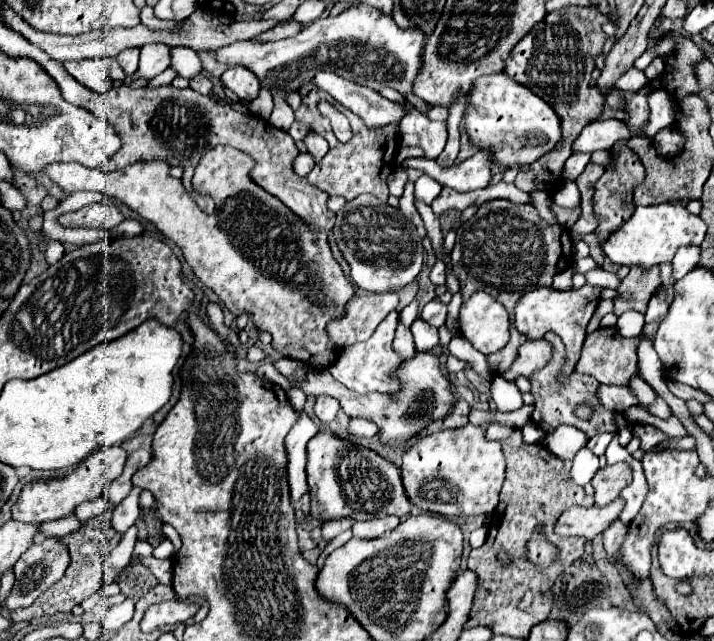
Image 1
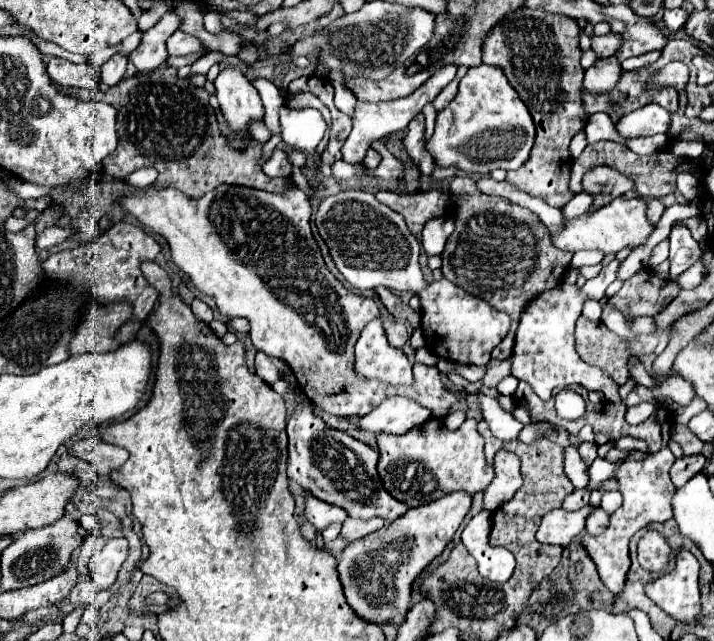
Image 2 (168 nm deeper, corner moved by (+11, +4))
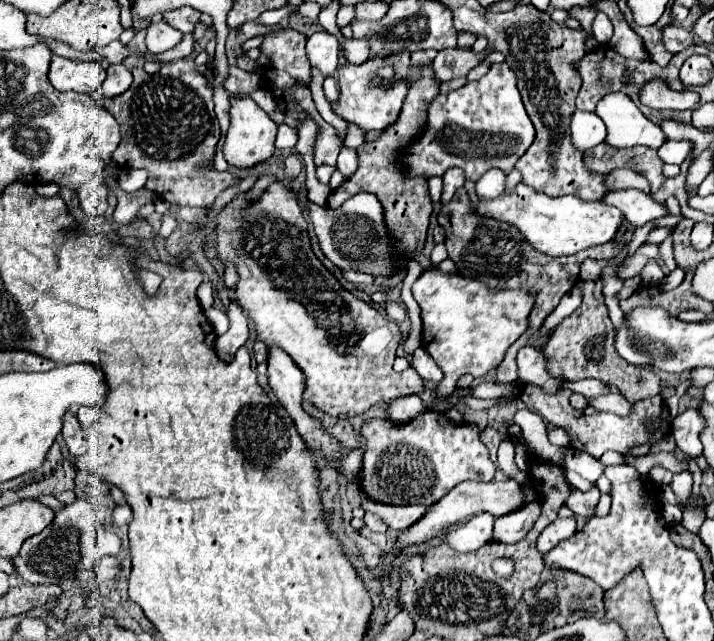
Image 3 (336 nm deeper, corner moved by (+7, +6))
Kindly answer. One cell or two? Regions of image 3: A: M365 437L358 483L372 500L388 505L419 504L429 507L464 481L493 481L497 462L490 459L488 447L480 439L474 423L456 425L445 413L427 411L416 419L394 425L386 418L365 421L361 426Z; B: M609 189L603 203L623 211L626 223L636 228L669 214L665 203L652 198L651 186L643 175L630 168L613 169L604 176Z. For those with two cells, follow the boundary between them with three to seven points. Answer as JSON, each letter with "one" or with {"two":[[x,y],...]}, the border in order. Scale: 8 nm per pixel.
{"A":"one","B":{"two":[[608,190],[614,191],[633,187],[649,194]]}}

